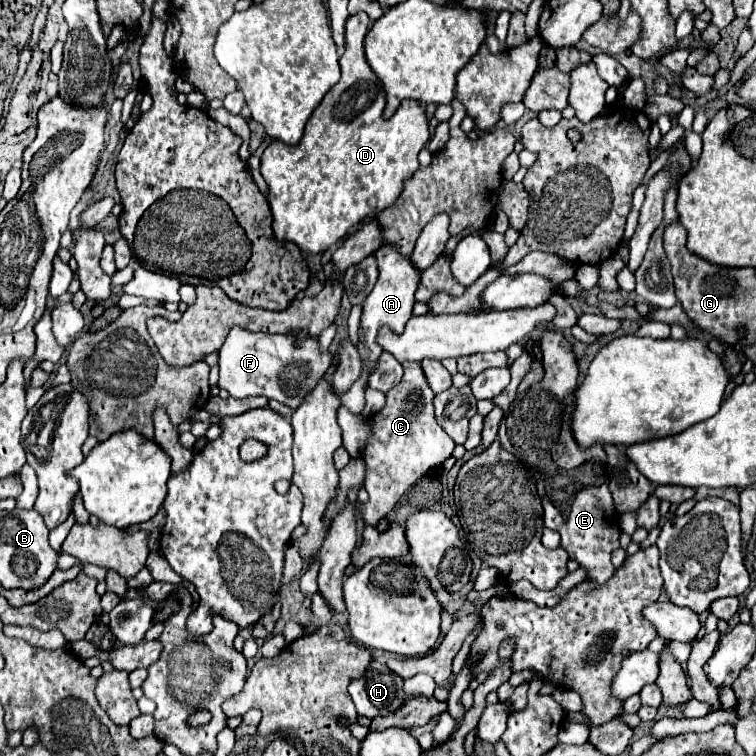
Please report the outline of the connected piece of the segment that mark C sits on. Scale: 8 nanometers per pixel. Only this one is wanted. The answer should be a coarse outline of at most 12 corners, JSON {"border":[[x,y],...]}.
{"border":[[420,363],[370,419],[360,507],[368,525],[396,507],[454,441],[434,419]]}

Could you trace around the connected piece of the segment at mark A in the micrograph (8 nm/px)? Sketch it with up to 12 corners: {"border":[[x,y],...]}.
{"border":[[382,245],[380,277],[362,305],[370,369],[382,355],[376,335],[402,333],[412,317],[420,271],[410,257]]}

